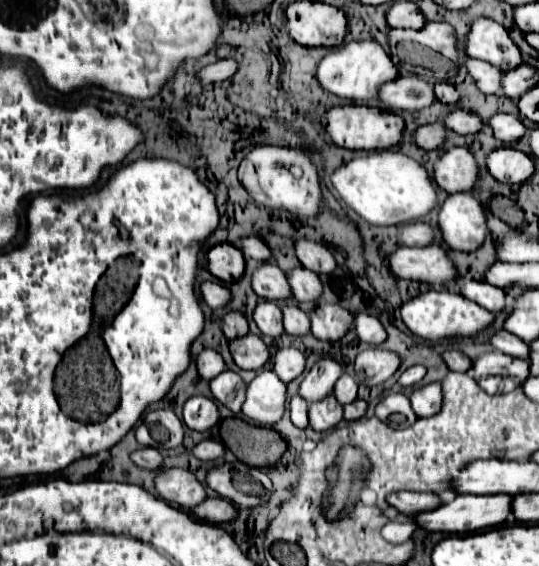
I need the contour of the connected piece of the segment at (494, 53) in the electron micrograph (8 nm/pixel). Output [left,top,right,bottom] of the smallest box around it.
[467,19,523,71]

